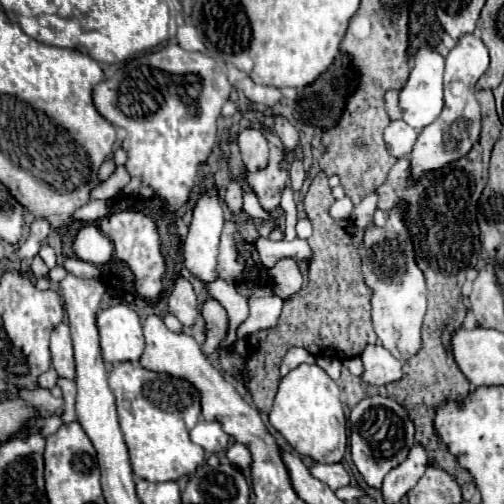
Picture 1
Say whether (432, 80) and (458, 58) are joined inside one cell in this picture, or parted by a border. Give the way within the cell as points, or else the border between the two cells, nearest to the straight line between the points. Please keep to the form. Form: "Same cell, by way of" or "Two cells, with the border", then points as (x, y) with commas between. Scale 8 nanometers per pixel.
Two cells, with the border (421, 131), (427, 125), (433, 123), (444, 109), (445, 62)

